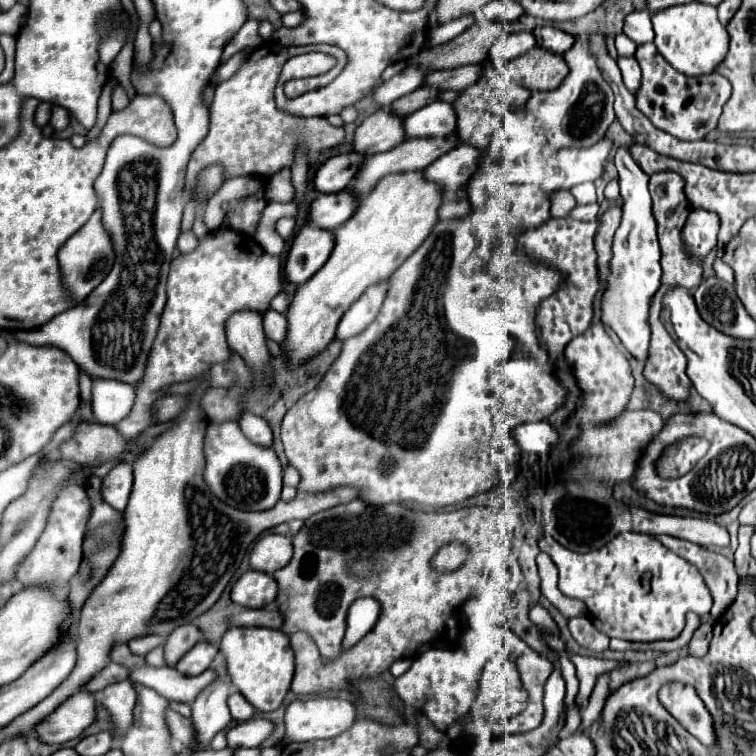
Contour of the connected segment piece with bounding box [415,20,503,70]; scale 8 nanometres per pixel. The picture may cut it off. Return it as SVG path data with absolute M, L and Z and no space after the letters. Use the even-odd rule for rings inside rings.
M477 20L455 40L451 40L443 46L431 48L431 50L423 50L421 54L417 54L415 60L419 62L419 66L429 68L429 70L479 64L489 56L489 50L501 32L503 32L501 22Z

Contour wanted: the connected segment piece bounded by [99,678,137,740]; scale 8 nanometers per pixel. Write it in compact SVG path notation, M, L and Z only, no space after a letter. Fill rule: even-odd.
M127 678L121 682L109 684L107 688L101 690L99 698L115 722L113 738L119 740L121 734L125 734L133 722L133 708L137 702L137 692L133 688L133 682Z

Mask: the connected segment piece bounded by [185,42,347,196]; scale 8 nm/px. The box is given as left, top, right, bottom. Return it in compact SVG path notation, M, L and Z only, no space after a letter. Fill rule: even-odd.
M265 42L261 48L257 48L249 56L249 60L239 68L239 72L233 78L229 78L227 82L223 82L215 88L215 98L211 104L209 134L195 148L195 152L189 160L189 166L187 166L187 176L185 176L187 196L195 194L195 184L197 184L199 172L211 164L223 166L225 180L231 180L237 176L249 176L249 174L269 178L269 176L277 174L279 170L293 166L297 146L305 148L309 166L313 166L325 148L333 148L343 142L345 130L331 126L327 122L327 118L297 118L297 116L289 116L289 114L277 110L277 106L275 106L273 90L275 90L283 64L289 58L293 58L297 54L305 54L305 52L325 52L325 54L331 54L337 58L337 66L333 70L329 70L327 74L319 76L319 78L323 78L323 84L329 84L347 64L347 54L343 50L339 50L337 46L327 46L327 44L281 46L279 42L269 46L269 42Z

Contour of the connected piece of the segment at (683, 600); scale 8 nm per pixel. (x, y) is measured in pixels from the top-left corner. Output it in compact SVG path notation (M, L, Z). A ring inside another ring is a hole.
M617 534L609 544L589 554L571 552L551 536L541 536L539 548L551 556L559 570L559 590L565 596L583 600L589 618L609 638L639 642L677 638L685 626L687 612L703 616L713 606L699 570L649 534ZM645 570L653 574L649 590L639 582Z

